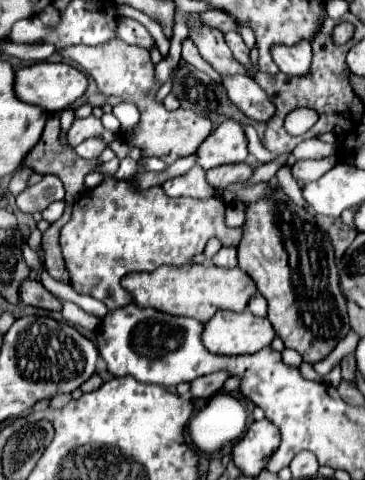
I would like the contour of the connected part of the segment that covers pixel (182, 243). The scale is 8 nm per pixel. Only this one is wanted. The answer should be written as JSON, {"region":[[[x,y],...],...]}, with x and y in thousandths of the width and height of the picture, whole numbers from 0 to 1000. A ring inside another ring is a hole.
{"region":[[[285,358],[285,375],[258,392],[219,408],[219,417],[197,433],[197,454],[164,479],[164,513],[170,533],[181,542],[181,563],[192,575],[192,596],[214,613],[252,617],[296,638],[296,646],[323,646],[362,629],[351,604],[334,600],[329,579],[356,567],[411,567],[438,550],[499,554],[515,550],[526,533],[553,529],[575,496],[597,496],[608,513],[652,513],[668,479],[630,475],[614,463],[619,425],[586,408],[542,417],[542,413],[466,413],[455,408],[444,388],[416,388],[384,396],[362,375],[318,375],[296,358]]]}

